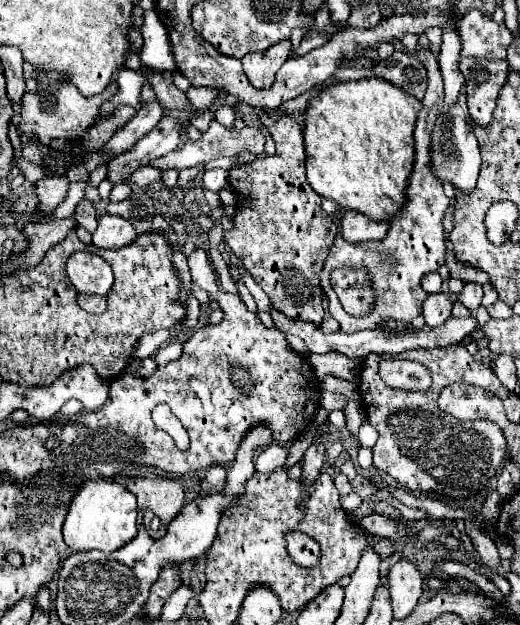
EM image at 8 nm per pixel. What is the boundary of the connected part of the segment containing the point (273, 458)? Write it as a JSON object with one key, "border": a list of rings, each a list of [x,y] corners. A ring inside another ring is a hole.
{"border":[[[271,444],[265,447],[264,450],[260,452],[260,456],[256,458],[256,470],[258,470],[258,472],[272,472],[274,468],[284,466],[286,456],[288,456],[288,451],[277,454],[277,449],[274,449],[274,444]]]}

